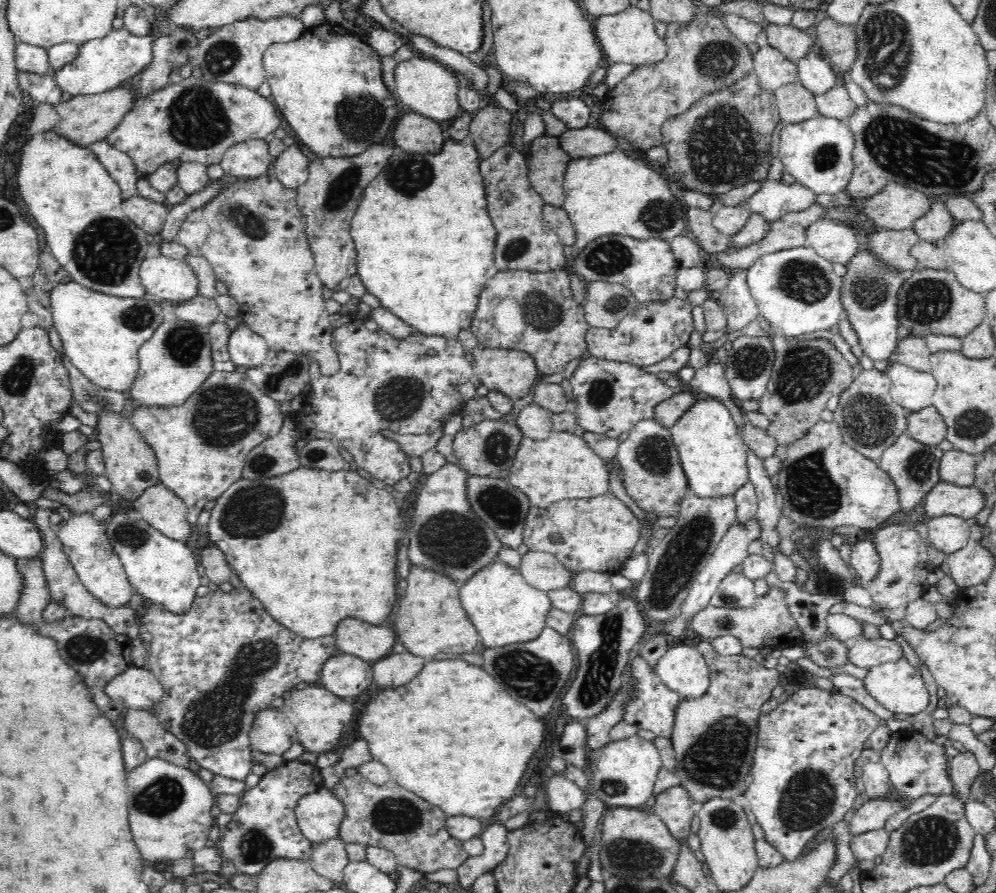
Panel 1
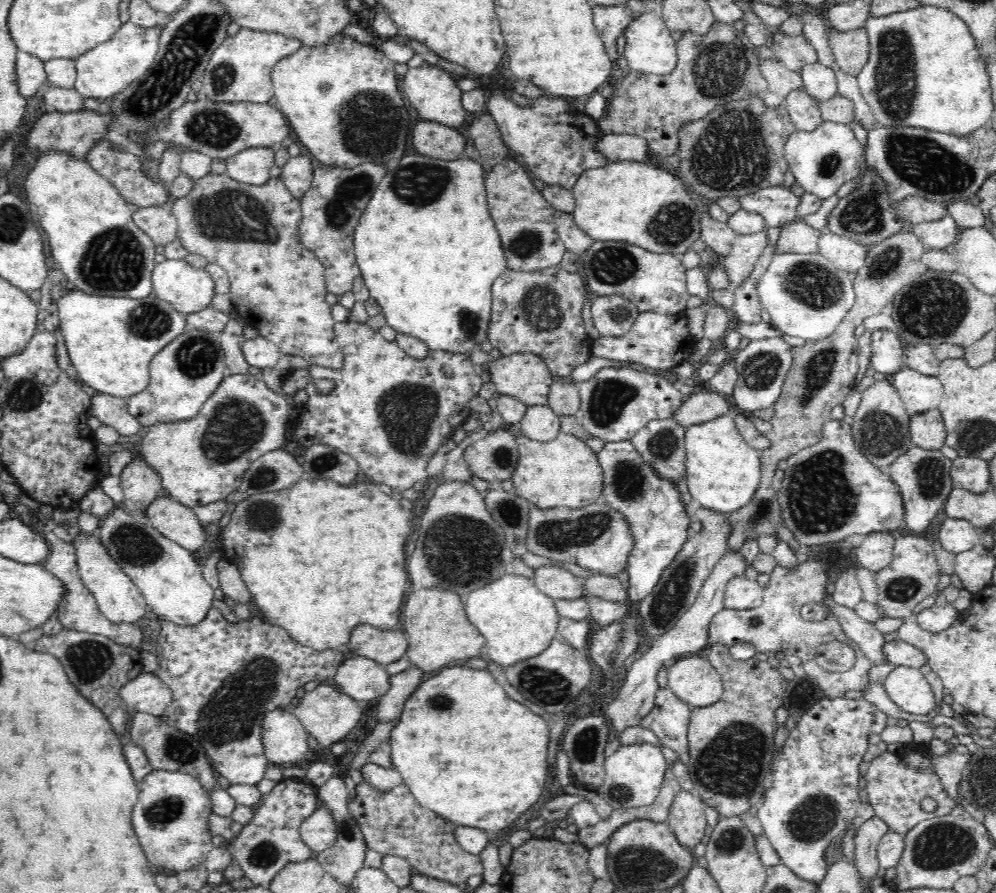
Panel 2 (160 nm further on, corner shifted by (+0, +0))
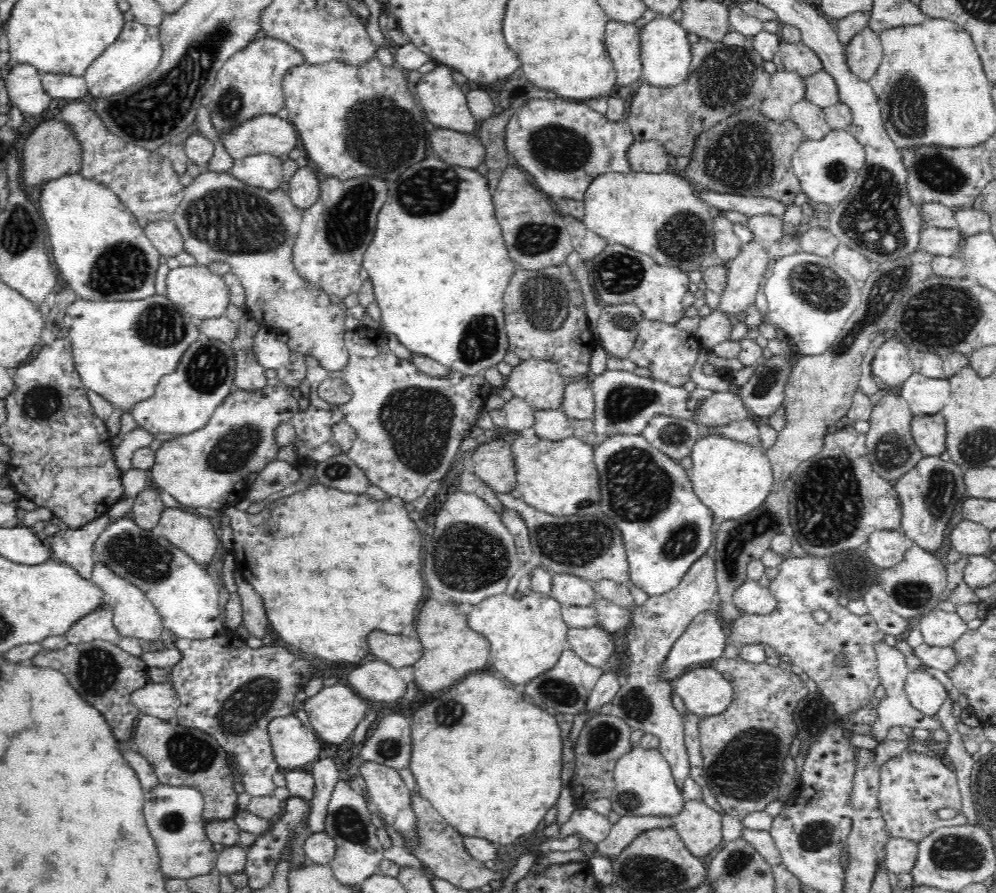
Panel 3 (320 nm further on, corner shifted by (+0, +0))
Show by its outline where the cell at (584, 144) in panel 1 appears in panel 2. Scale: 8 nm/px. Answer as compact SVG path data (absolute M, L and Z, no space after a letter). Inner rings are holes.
M602 135L595 142L593 149L606 160L614 162L623 160L646 162L646 158L652 158L648 154L645 140L633 135Z

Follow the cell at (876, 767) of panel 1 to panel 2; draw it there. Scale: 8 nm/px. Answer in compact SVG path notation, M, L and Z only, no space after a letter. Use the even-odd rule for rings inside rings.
M890 751L882 752L879 756L876 756L869 762L866 777L865 791L868 795L869 803L872 805L874 812L879 818L882 818L889 826L889 830L896 831L904 834L907 830L910 830L918 822L928 819L932 815L939 815L940 812L948 812L952 805L955 805L955 801L952 798L948 798L941 785L939 776L936 771L934 774L931 772L916 772L911 768L906 768L899 762L897 755L892 754ZM924 798L932 798L936 802L936 812L926 812L920 805L920 802Z

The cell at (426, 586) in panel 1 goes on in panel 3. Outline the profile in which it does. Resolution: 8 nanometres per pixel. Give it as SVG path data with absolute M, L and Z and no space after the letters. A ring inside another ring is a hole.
M426 598L417 610L411 632L416 634L422 645L420 658L413 665L415 684L427 696L447 689L466 674L484 670L489 662L488 639L470 628L467 618L460 616L454 602L438 602L434 598Z

